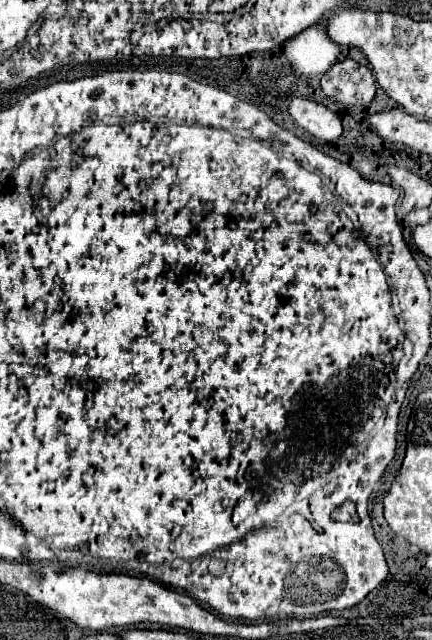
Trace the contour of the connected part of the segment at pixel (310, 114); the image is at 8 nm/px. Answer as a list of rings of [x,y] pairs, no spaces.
[[[295,98],[289,106],[289,114],[295,118],[295,122],[301,128],[305,128],[309,134],[313,134],[319,140],[333,142],[343,134],[343,124],[339,116],[317,102]]]

